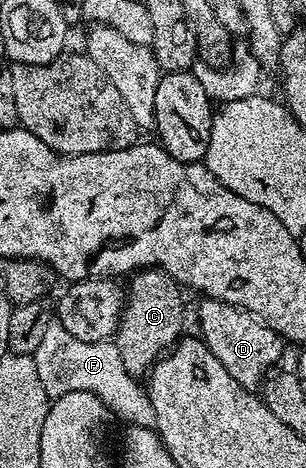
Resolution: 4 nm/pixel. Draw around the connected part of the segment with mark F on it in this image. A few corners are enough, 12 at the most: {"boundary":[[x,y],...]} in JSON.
{"boundary":[[51,322],[33,357],[47,397],[96,394],[123,425],[154,428],[150,393],[117,343]]}

